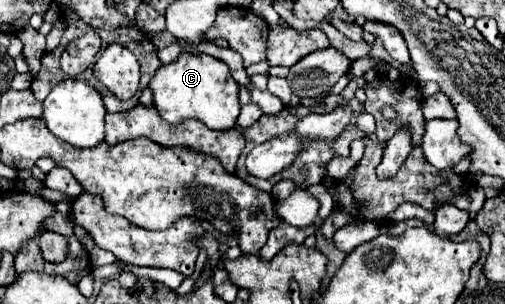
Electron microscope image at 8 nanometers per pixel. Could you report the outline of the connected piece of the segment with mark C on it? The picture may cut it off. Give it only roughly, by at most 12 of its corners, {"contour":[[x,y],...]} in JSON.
{"contour":[[186,54],[150,80],[170,124],[236,128],[238,84],[224,62]]}

